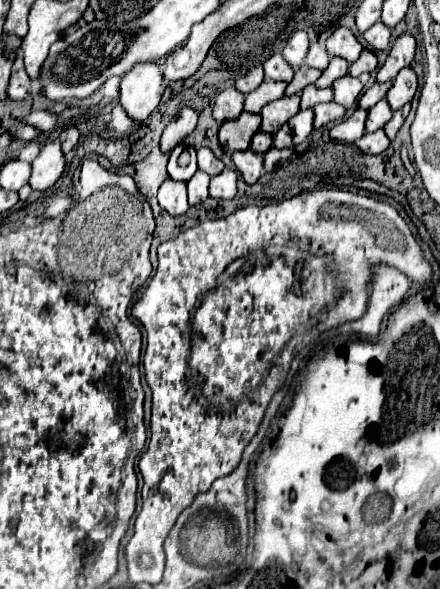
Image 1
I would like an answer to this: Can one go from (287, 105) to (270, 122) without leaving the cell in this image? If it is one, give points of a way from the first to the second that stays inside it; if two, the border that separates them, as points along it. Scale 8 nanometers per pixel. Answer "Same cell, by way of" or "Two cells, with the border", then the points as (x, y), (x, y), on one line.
Same cell, by way of (278, 111)

